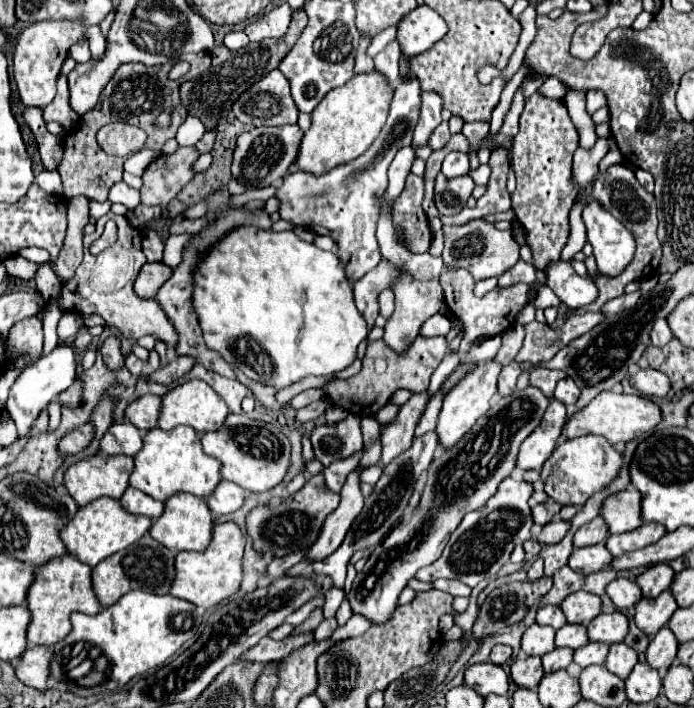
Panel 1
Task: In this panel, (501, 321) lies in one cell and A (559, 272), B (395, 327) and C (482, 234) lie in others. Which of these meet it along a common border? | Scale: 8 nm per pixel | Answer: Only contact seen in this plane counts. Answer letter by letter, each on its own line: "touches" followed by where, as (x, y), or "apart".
A: apart
B: touches (442, 290)
C: touches (468, 271)

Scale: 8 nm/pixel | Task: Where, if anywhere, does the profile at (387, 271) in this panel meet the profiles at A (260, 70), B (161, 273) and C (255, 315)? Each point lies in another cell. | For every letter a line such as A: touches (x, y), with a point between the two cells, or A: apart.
A: apart
B: apart
C: touches (358, 309)

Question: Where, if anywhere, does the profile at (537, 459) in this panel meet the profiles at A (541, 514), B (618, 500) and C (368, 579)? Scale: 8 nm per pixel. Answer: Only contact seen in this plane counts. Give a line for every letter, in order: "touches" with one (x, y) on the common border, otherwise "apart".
A: apart
B: apart
C: touches (532, 432)

